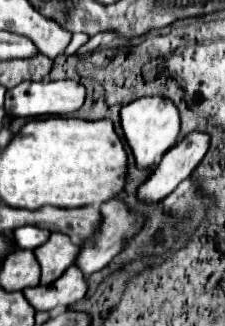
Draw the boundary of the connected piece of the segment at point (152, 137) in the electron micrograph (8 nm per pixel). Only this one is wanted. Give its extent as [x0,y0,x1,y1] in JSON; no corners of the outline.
[121,95,181,169]

